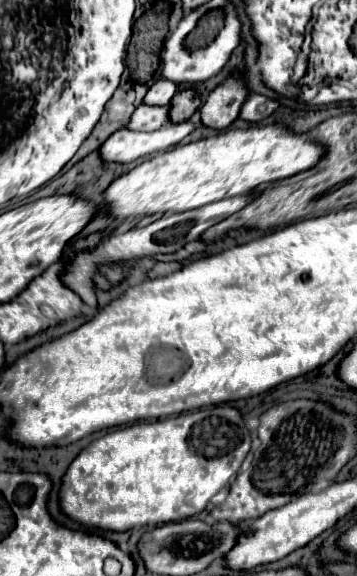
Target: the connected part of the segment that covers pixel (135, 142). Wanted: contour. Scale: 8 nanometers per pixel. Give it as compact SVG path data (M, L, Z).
M191 120L185 122L169 122L167 126L155 132L133 132L133 130L119 130L115 132L103 146L101 158L111 162L133 162L141 156L149 156L155 152L163 152L165 148L177 146L185 136L189 136L197 126Z

